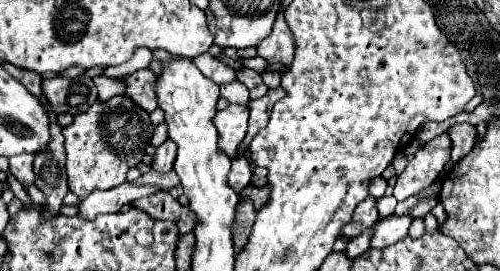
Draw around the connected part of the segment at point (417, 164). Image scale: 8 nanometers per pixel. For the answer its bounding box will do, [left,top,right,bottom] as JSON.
[395,133,451,201]

